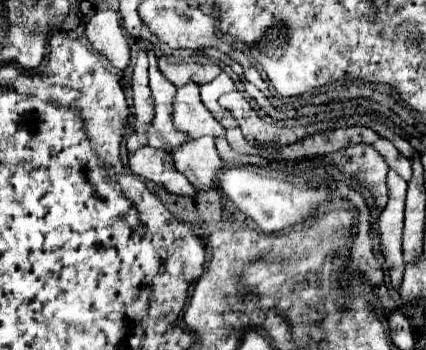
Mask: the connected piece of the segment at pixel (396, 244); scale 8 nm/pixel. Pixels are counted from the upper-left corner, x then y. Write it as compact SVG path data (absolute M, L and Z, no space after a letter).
M389 170L387 190L389 190L389 202L379 216L379 242L389 270L391 286L399 290L405 266L401 254L401 236L403 236L403 208L405 208L407 182L399 174Z

